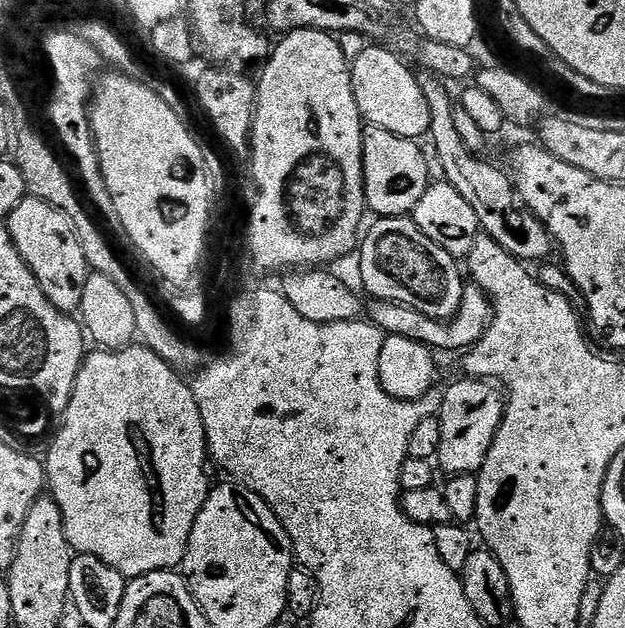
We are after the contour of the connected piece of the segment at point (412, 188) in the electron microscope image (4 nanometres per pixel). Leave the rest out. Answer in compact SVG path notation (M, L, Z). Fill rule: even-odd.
M367 126L363 131L363 171L365 172L365 190L367 205L372 215L379 218L401 218L410 215L415 206L425 196L427 187L433 181L431 170L427 167L427 158L419 147L418 141L402 138L393 132L385 132L385 128Z

